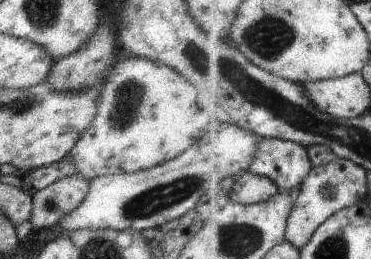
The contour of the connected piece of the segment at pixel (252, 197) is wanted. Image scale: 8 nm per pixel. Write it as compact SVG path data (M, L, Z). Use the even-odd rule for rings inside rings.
M248 171L237 180L230 198L232 203L248 206L269 202L272 198L277 198L280 192L281 188L272 178Z

